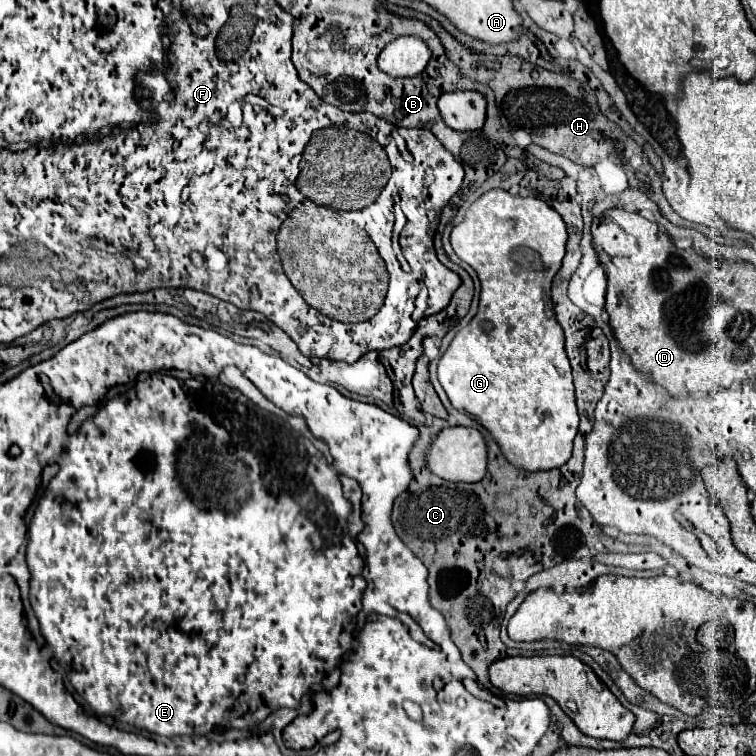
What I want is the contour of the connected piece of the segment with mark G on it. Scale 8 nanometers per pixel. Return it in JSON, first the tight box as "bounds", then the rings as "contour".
{"bounds":[439,189,579,471],"contour":[[[501,189],[487,191],[473,201],[465,213],[465,221],[455,225],[451,233],[453,251],[477,271],[483,289],[477,315],[455,335],[449,349],[439,359],[439,383],[451,405],[481,421],[499,443],[505,459],[525,471],[543,471],[565,465],[565,461],[571,459],[573,439],[579,427],[571,365],[563,347],[565,337],[555,319],[553,303],[549,301],[551,279],[561,267],[565,243],[567,229],[557,211],[541,199],[513,197]]]}

